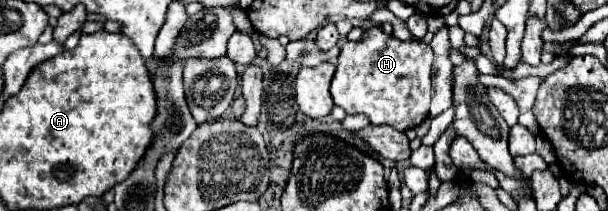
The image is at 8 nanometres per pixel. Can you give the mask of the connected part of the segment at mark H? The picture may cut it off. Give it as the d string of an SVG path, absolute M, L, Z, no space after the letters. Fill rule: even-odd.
M379 26L365 30L363 38L357 42L345 42L339 54L337 72L331 82L331 96L335 106L341 106L347 114L363 112L369 116L371 124L389 124L397 130L409 130L419 126L429 116L431 100L431 46L425 42L401 42L395 36L383 34Z

